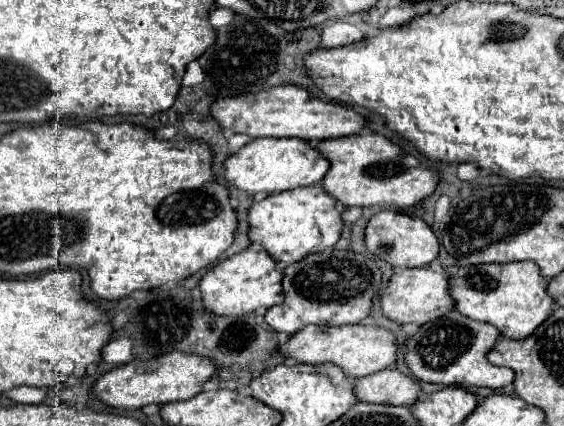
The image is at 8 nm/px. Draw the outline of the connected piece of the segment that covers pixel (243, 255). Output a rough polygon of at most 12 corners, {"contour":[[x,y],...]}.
{"contour":[[264,250],[220,260],[198,282],[204,308],[242,316],[282,304]]}

